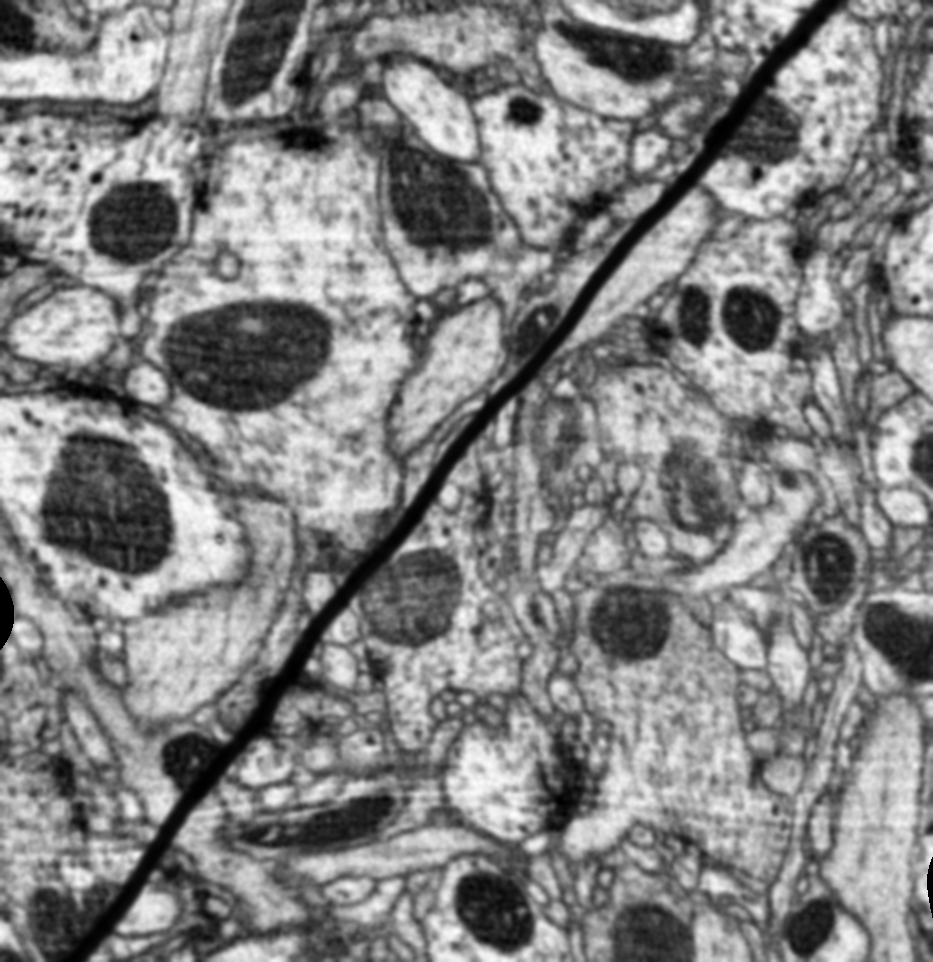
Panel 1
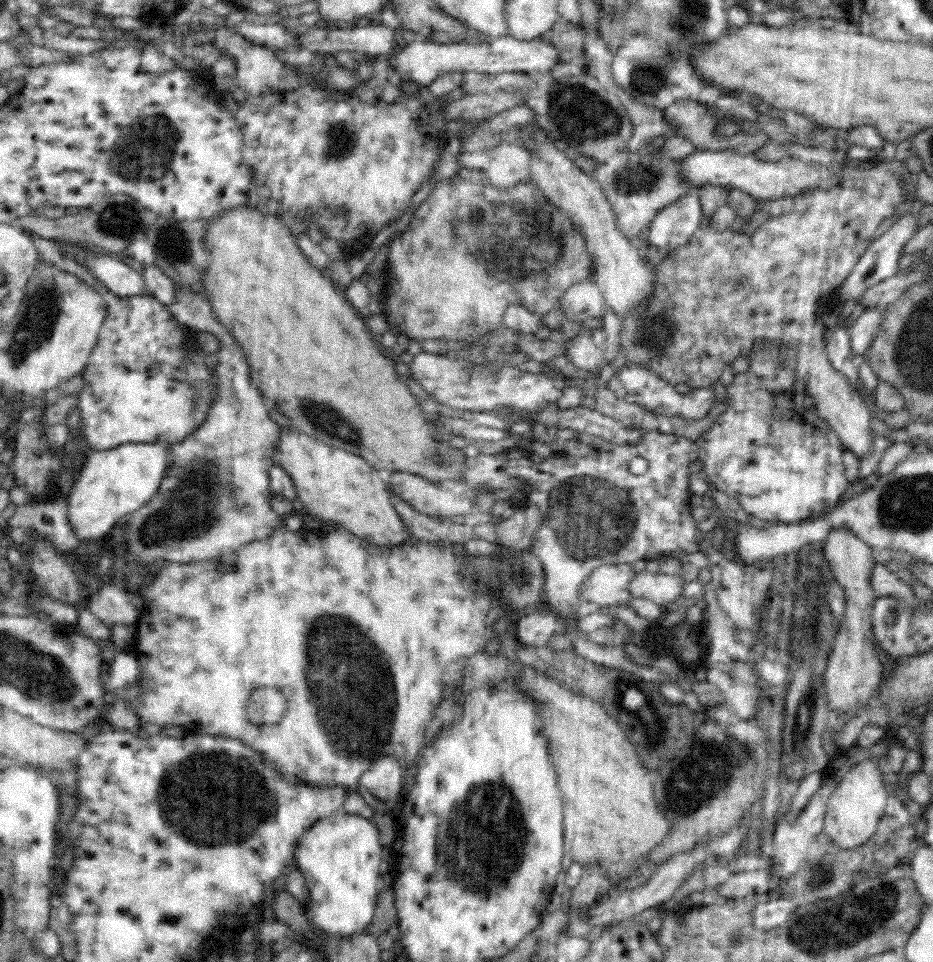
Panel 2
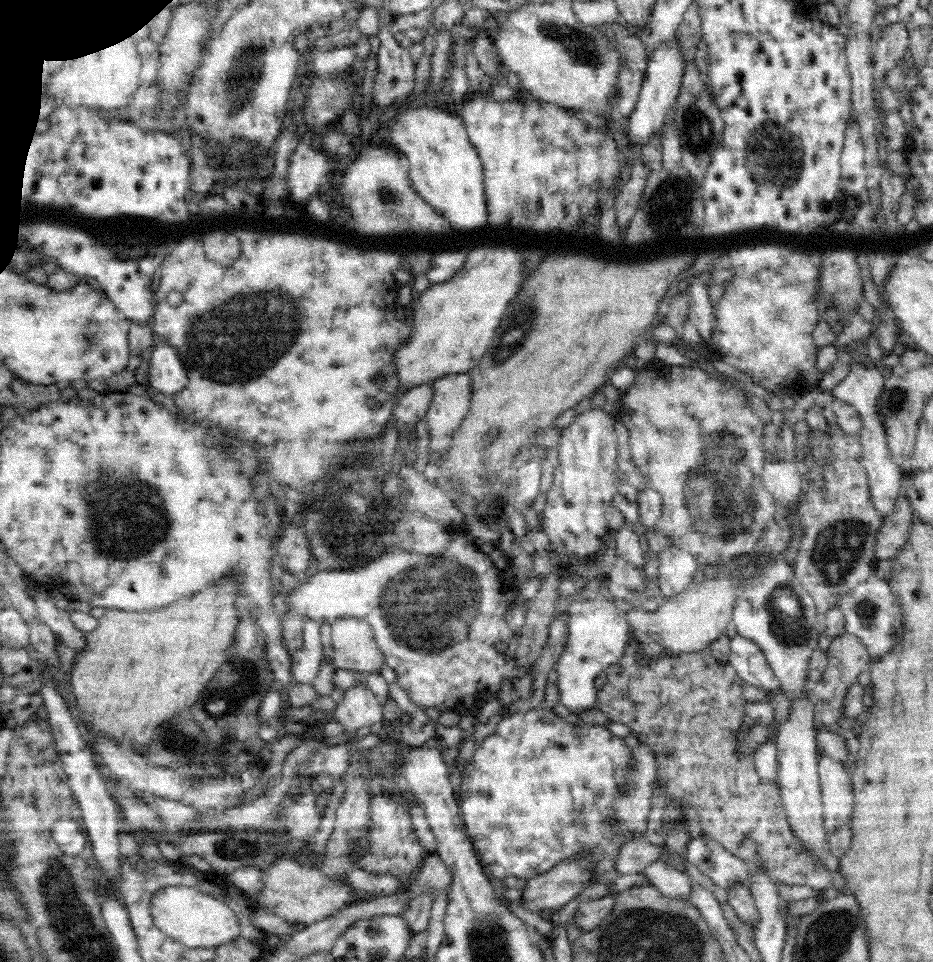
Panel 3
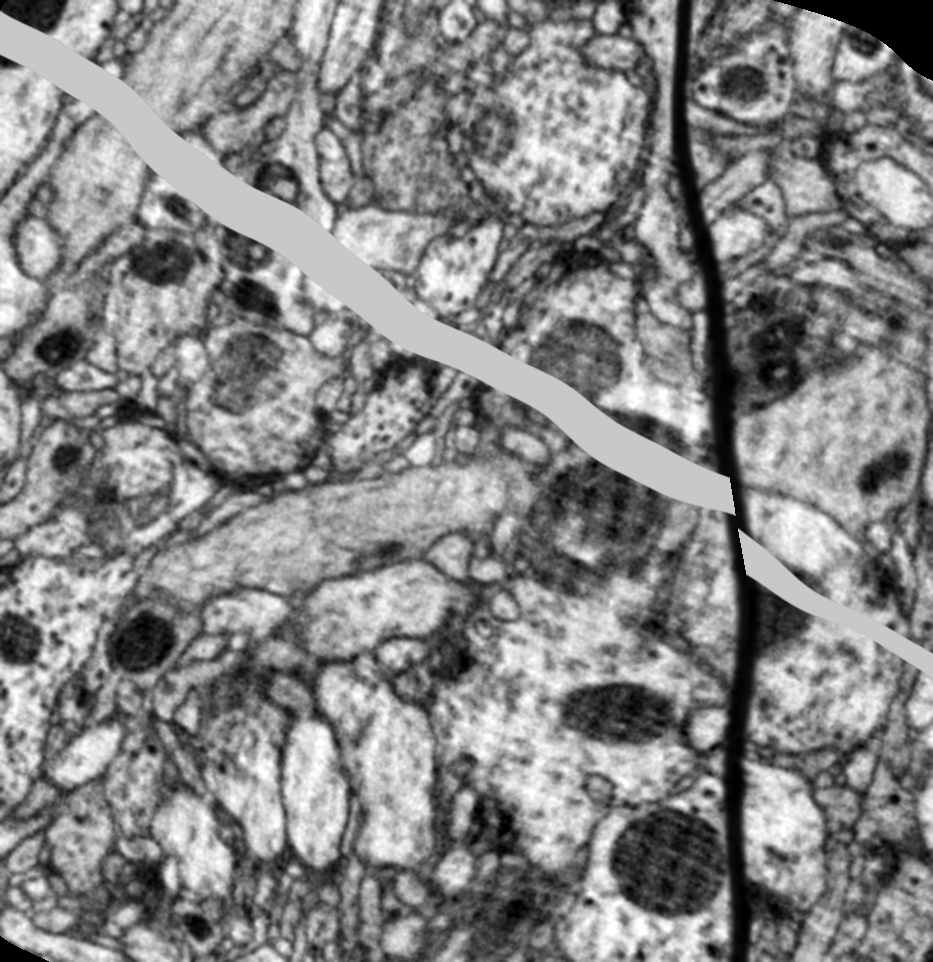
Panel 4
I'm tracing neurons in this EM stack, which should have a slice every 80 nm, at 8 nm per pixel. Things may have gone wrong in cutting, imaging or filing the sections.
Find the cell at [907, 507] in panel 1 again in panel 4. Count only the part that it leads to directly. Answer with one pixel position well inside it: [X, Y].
[40, 247]

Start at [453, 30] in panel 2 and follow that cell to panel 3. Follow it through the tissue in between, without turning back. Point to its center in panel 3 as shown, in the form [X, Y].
[900, 405]

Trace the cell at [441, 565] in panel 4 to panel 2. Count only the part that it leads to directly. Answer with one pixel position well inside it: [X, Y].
[424, 495]

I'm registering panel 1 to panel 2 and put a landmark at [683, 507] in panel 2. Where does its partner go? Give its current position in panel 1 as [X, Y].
[441, 687]

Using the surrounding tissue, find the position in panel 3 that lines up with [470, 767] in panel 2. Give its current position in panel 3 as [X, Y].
[174, 484]

